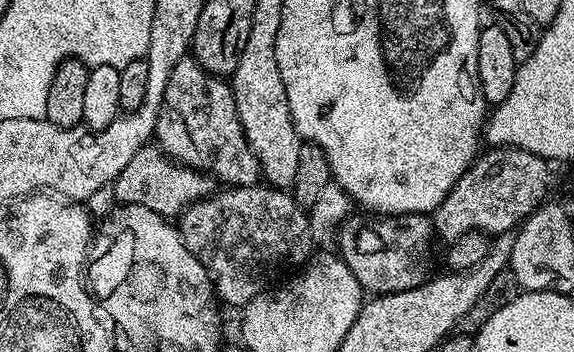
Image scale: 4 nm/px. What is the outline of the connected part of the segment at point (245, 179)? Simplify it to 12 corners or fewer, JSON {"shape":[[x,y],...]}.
{"shape":[[174,65],[154,139],[224,185],[261,182],[231,82]]}

